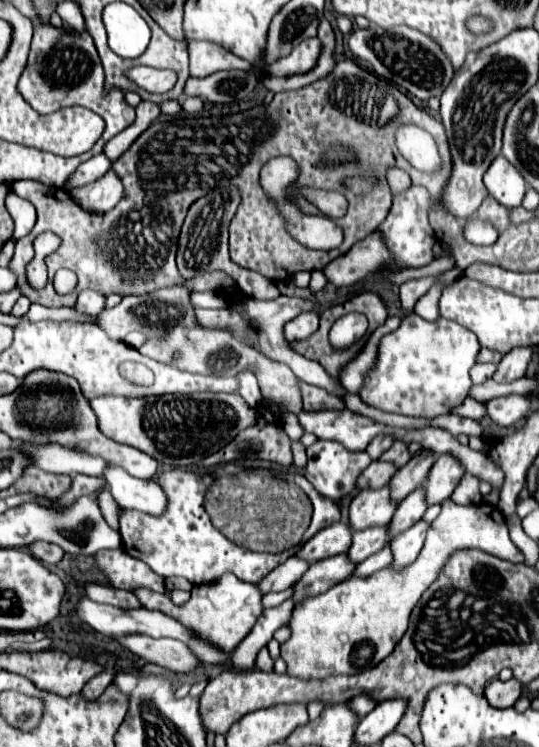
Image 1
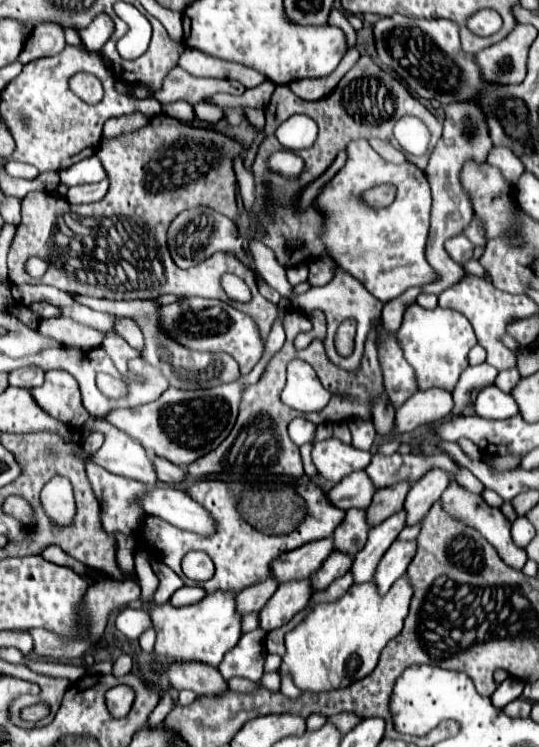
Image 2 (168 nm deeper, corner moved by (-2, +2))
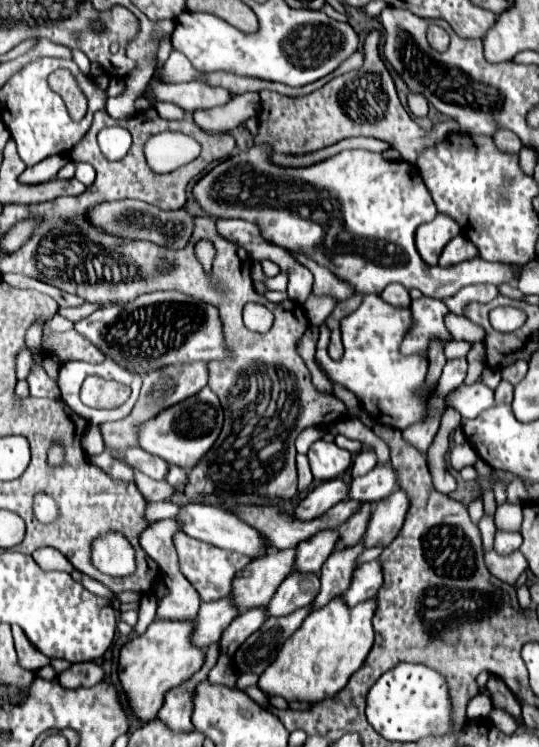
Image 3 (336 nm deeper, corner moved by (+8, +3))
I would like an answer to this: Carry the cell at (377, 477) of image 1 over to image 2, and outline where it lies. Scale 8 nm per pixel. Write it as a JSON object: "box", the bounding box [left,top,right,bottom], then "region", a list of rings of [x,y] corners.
{"box":[329,471,377,511],"region":[[[355,471],[329,491],[329,499],[335,507],[347,511],[351,507],[367,507],[375,491],[377,489],[369,479],[369,475],[365,471]]]}

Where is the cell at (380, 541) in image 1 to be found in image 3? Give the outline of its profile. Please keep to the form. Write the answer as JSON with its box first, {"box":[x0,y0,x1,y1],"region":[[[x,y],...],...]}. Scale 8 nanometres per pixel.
{"box":[265,572,319,618],"region":[[[291,572],[265,606],[265,614],[267,618],[287,616],[297,608],[309,606],[317,596],[317,592],[319,592],[319,576],[301,576],[299,572]]]}

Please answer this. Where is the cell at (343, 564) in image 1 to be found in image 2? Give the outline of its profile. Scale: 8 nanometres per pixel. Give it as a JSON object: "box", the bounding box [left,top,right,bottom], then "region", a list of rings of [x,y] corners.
{"box":[259,579,313,631],"region":[[[311,579],[281,583],[279,589],[275,591],[275,595],[261,609],[259,627],[265,631],[273,631],[279,625],[285,625],[293,615],[301,613],[307,607],[311,597],[313,597]]]}

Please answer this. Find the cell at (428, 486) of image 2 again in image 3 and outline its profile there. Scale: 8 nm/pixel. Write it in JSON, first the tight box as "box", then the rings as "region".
{"box":[361,490,409,548],"region":[[[395,490],[385,500],[379,500],[369,516],[367,530],[361,538],[365,548],[371,546],[387,546],[401,530],[401,524],[405,520],[405,512],[409,508],[409,500],[405,492]]]}

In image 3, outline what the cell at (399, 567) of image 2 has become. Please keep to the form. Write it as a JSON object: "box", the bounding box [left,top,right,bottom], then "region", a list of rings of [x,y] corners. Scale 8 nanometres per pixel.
{"box":[343,560,381,608],"region":[[[379,560],[361,564],[355,572],[353,572],[353,580],[345,592],[343,602],[349,604],[349,608],[353,608],[359,602],[371,600],[377,594],[377,588],[381,588],[381,564]]]}

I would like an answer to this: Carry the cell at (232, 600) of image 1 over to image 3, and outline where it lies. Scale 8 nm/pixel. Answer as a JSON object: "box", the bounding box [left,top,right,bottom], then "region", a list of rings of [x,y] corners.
{"box":[119,620,203,722],"region":[[[155,620],[145,634],[129,640],[119,652],[119,682],[127,696],[129,712],[139,722],[151,722],[157,718],[163,706],[165,694],[171,688],[181,686],[203,666],[203,652],[191,644],[193,622],[165,622]]]}

